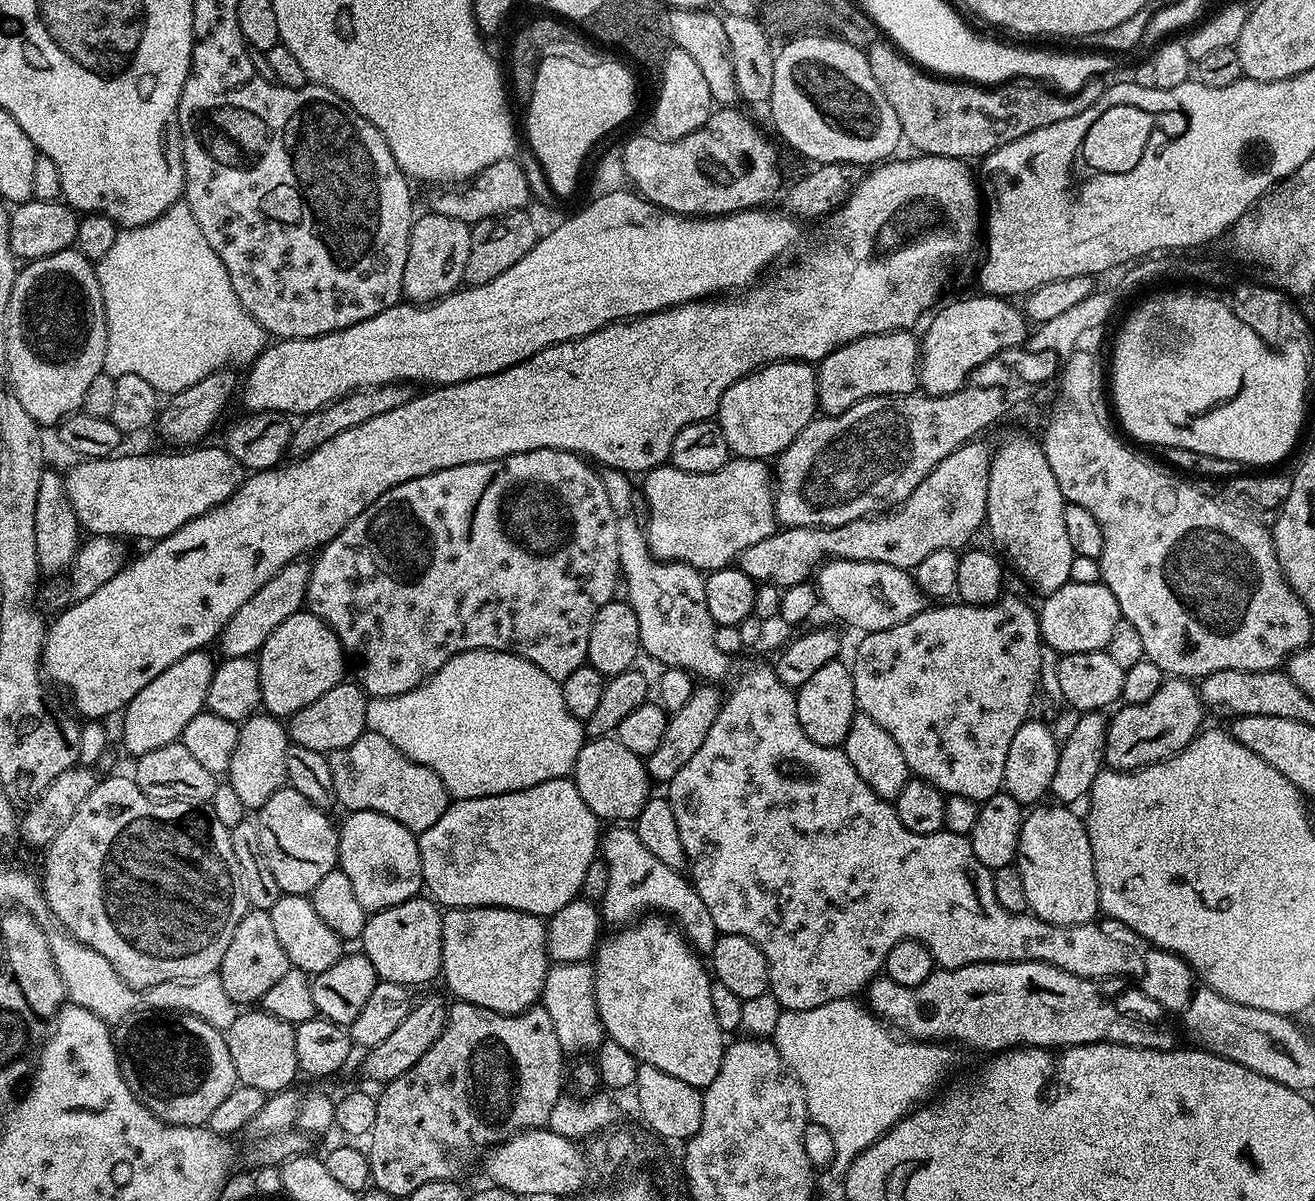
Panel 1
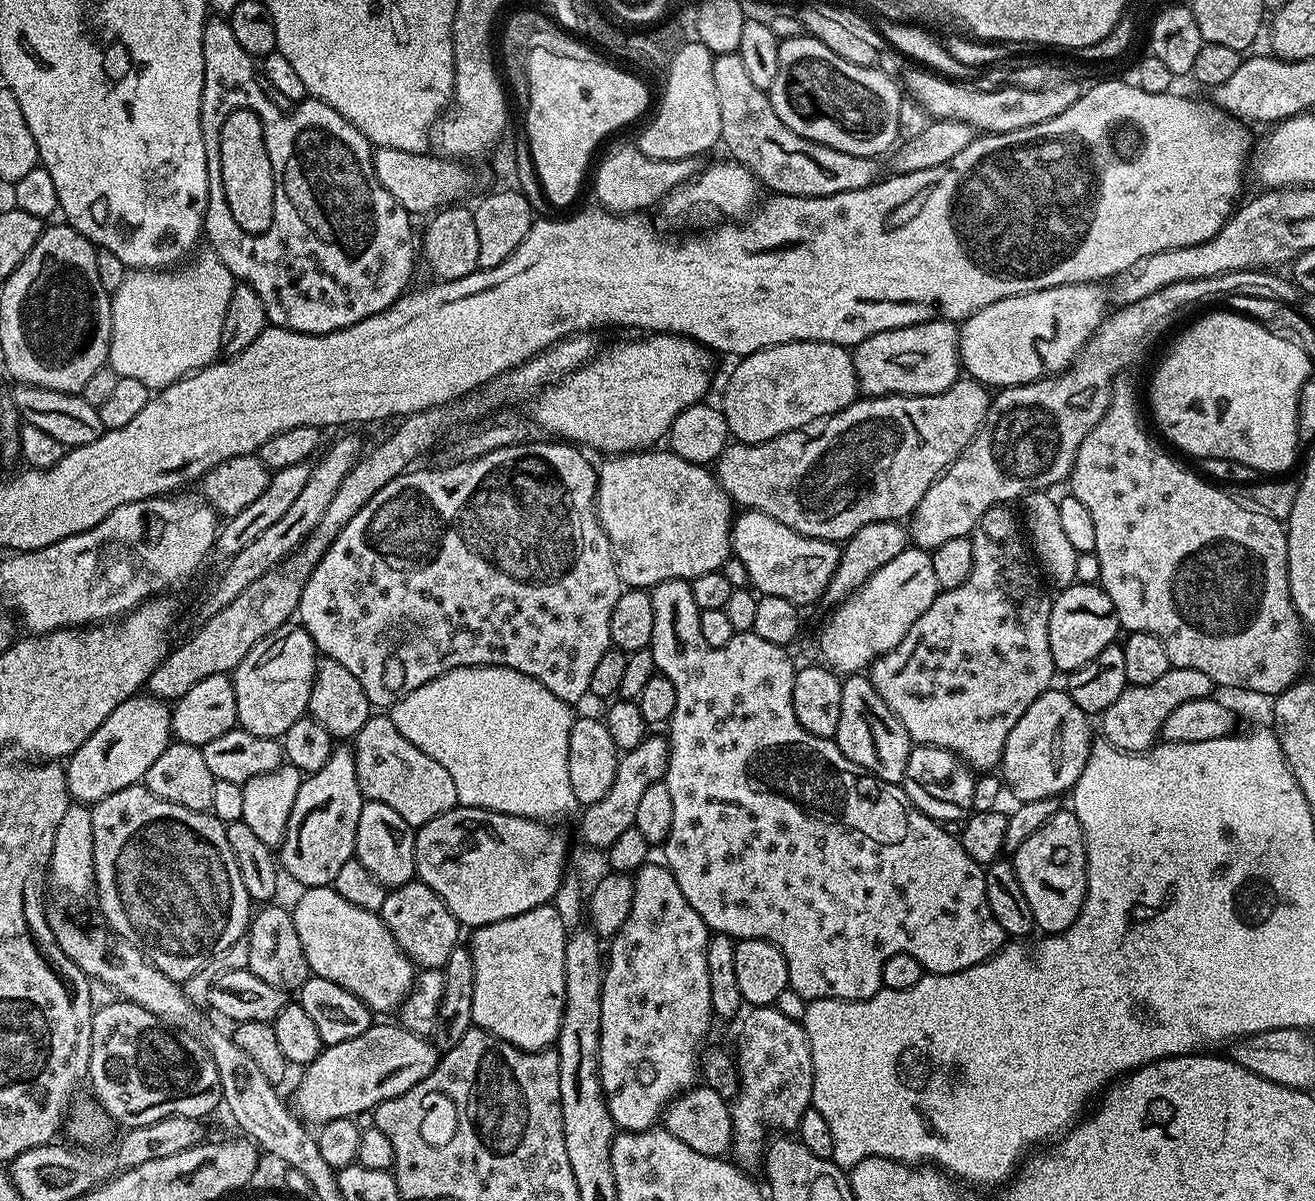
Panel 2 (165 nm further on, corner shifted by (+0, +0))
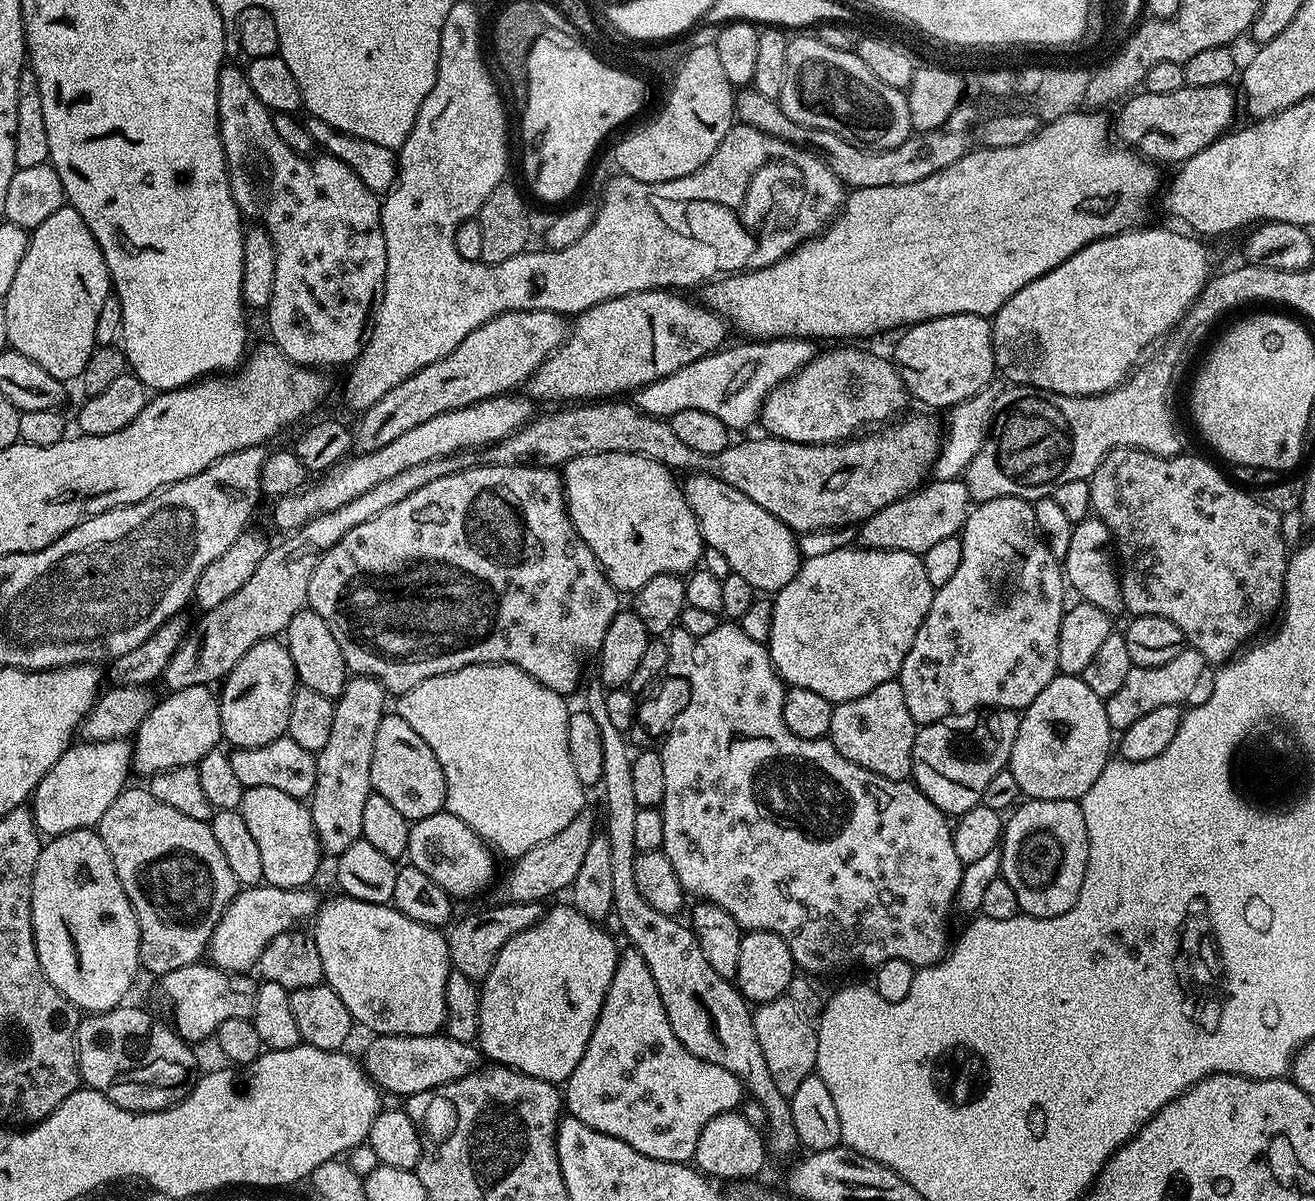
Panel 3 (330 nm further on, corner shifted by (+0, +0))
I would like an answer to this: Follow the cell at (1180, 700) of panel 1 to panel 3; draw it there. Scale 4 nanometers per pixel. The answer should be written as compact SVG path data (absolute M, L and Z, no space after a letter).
M1187 646L1178 654L1178 658L1170 658L1170 662L1162 662L1162 666L1150 666L1149 668L1134 666L1130 674L1126 674L1126 682L1122 682L1118 694L1105 699L1106 718L1114 730L1123 730L1134 726L1134 722L1138 722L1138 718L1144 717L1145 714L1150 714L1150 710L1158 710L1158 706L1187 705L1189 703L1187 700L1203 684L1205 687L1209 676L1208 659L1198 654L1198 650Z

